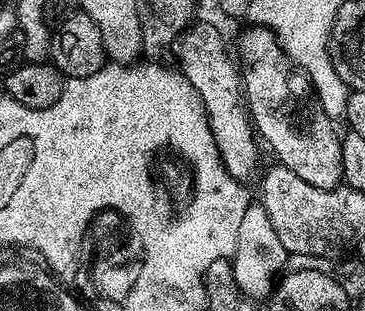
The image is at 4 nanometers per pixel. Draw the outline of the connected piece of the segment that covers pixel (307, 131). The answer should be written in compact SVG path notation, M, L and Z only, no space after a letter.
M249 26L245 37L238 42L237 48L235 44L235 56L239 61L243 99L245 107L249 109L249 119L252 120L258 137L262 141L266 140L270 150L277 155L276 163L287 166L287 170L299 174L299 178L303 178L303 182L311 182L311 186L338 187L342 183L343 156L341 154L341 136L333 129L334 121L320 110L314 111L315 114L306 122L305 129L297 128L296 122L292 120L293 108L289 105L289 92L306 91L308 93L311 88L309 77L286 56L280 44L277 43L276 36L269 28Z

